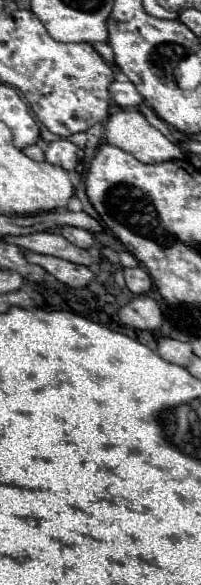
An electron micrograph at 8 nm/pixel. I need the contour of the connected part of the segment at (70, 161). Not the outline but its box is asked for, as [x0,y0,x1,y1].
[46,139,76,171]

